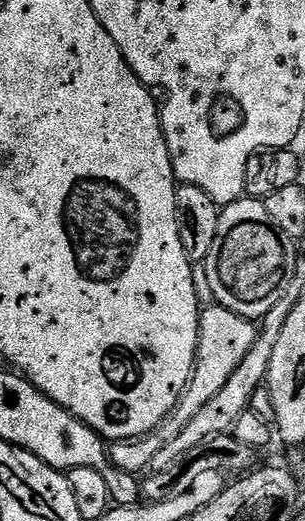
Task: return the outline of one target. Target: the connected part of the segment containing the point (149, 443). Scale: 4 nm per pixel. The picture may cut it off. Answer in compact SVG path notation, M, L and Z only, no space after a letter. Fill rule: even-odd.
M217 304L205 307L198 316L198 351L194 361L194 374L186 385L186 391L182 393L168 417L152 433L142 438L110 442L106 451L111 464L135 476L149 471L152 456L156 456L156 452L160 452L160 448L164 448L168 440L176 440L188 420L192 420L192 416L196 416L196 412L200 412L200 408L204 408L204 404L208 404L208 400L212 400L212 396L216 396L216 392L220 392L220 388L228 384L228 376L232 376L232 372L240 368L240 360L248 356L248 348L252 348L259 332L259 327L253 321L241 318L228 308Z

